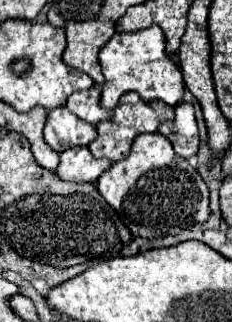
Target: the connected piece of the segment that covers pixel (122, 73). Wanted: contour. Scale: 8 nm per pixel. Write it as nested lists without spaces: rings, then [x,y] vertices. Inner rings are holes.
[[[150,26],[138,32],[126,32],[126,34],[114,34],[110,42],[100,50],[100,66],[106,82],[102,84],[102,106],[106,110],[114,110],[118,104],[118,98],[124,92],[138,92],[144,100],[162,100],[168,106],[180,104],[184,96],[184,80],[182,72],[176,66],[176,62],[166,56],[166,40],[164,32],[158,26]]]

